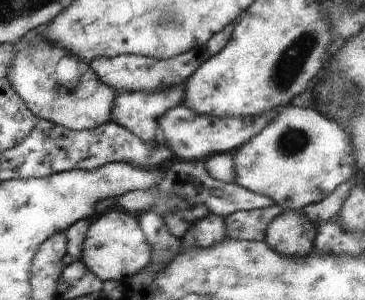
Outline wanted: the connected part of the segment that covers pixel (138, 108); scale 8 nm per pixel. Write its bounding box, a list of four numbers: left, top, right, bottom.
[113,81,185,143]

